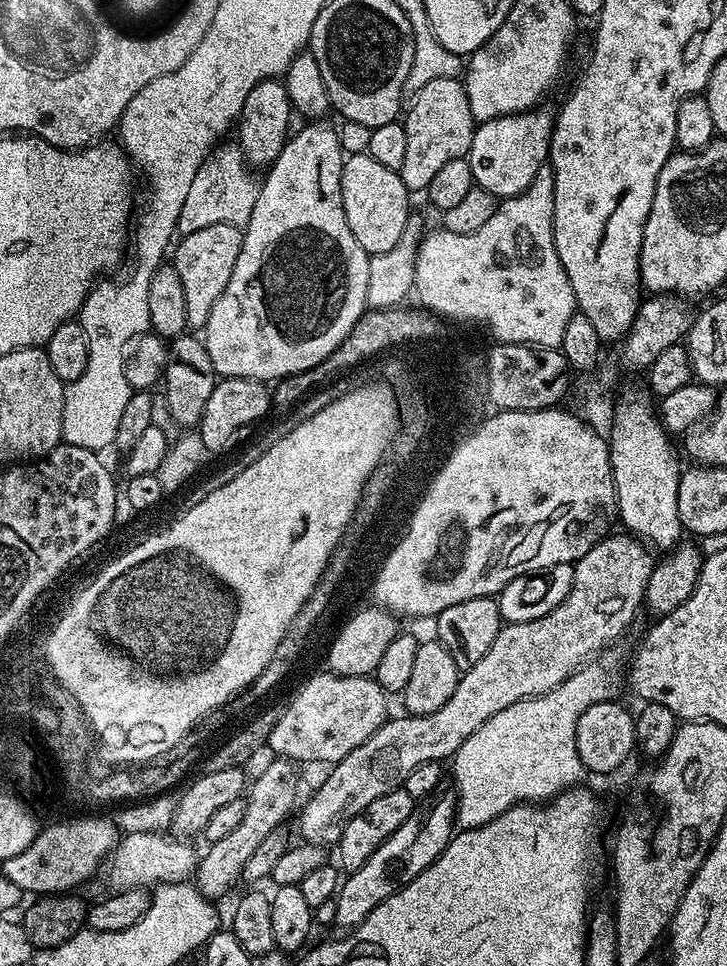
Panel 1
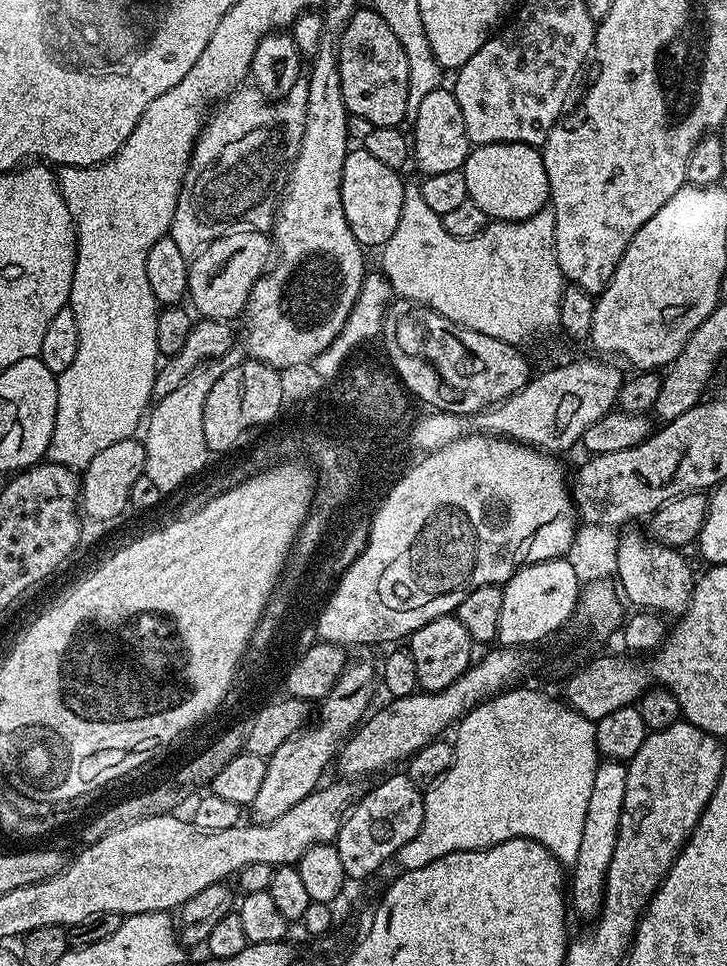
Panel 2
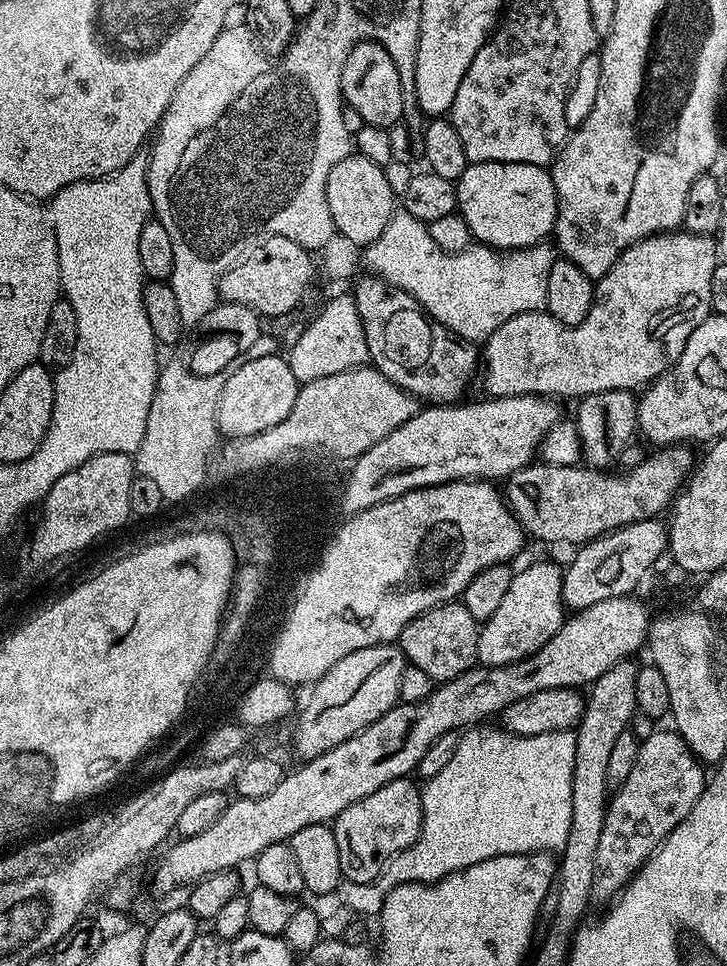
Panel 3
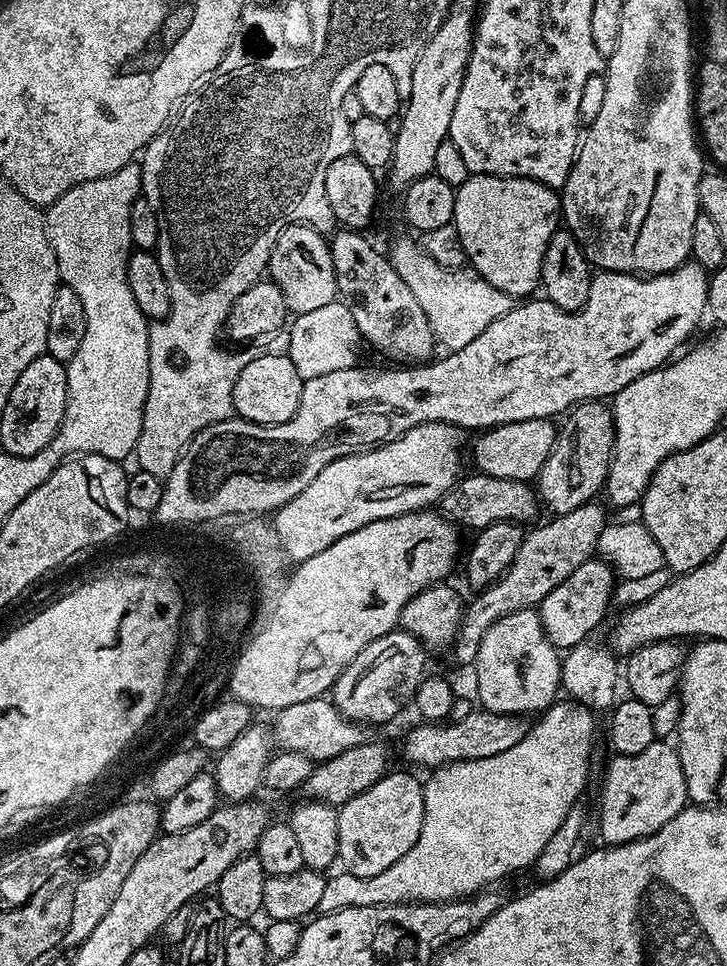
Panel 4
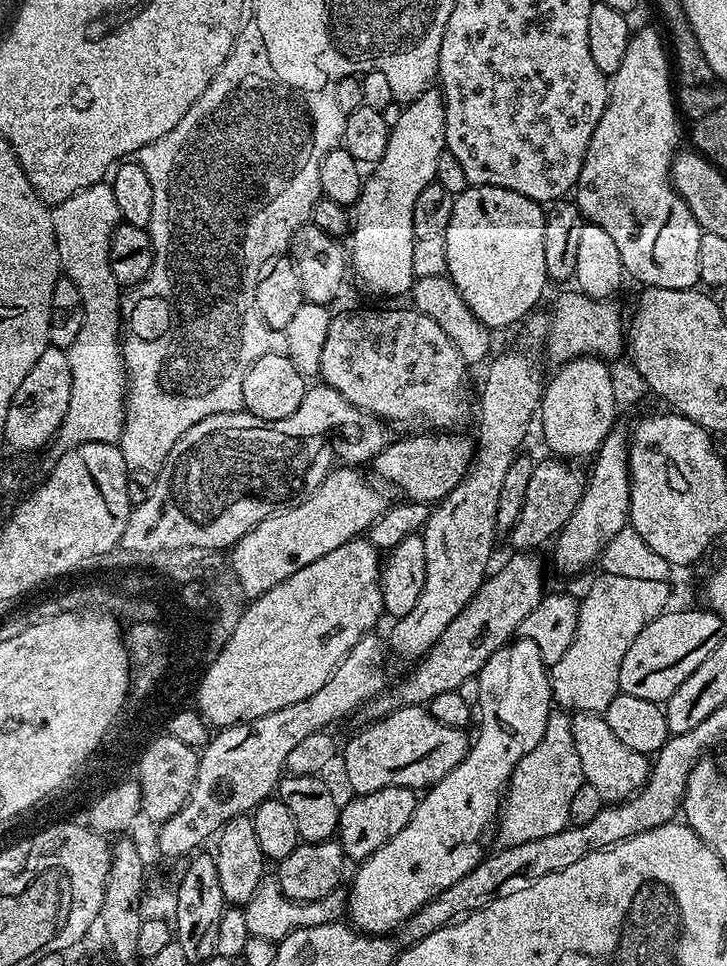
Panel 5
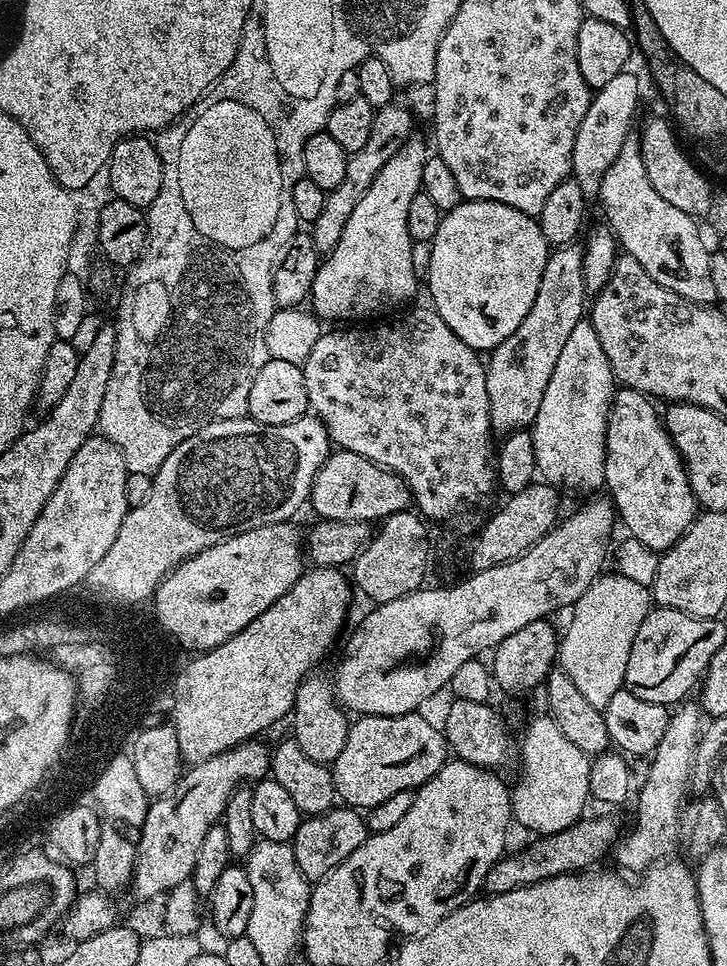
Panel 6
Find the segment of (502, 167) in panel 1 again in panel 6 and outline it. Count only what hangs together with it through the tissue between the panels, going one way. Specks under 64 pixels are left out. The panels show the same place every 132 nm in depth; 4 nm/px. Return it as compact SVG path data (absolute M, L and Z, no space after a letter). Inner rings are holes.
M464 200L441 215L438 234L432 239L430 270L426 277L428 292L432 295L431 307L466 346L477 350L497 348L518 330L522 318L526 318L530 306L534 306L538 282L542 282L542 270L546 270L549 255L550 246L533 217L502 202Z

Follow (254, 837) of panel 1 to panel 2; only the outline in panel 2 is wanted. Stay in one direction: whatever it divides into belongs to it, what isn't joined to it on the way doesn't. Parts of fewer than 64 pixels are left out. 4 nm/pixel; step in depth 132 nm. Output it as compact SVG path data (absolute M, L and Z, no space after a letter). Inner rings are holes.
M364 662L347 665L334 687L319 701L321 720L313 728L305 726L290 738L286 738L286 742L282 742L282 746L278 746L278 750L274 750L274 754L267 757L266 778L262 778L262 786L258 786L258 794L250 806L251 823L269 824L274 822L274 818L282 818L282 814L286 814L290 806L298 806L302 798L321 787L325 779L324 767L331 760L333 763L341 742L347 739L367 715L374 694L374 684L377 685L377 682L378 674L374 666L372 668Z

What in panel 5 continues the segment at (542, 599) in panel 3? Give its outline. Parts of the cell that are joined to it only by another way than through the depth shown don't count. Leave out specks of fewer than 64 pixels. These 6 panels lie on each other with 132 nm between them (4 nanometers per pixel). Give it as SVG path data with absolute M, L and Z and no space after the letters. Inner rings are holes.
M527 642L513 643L511 646L505 646L497 650L496 653L490 655L489 660L482 666L478 680L478 689L480 693L480 701L478 703L478 724L480 720L480 737L475 737L474 743L469 747L468 752L464 756L464 760L458 766L454 766L454 770L450 770L450 774L446 774L446 778L442 778L438 783L432 785L417 799L416 809L410 818L410 822L406 826L402 826L402 830L398 830L398 834L394 834L394 838L390 838L390 842L386 842L386 846L380 846L374 854L370 854L366 859L359 861L356 877L352 880L352 889L346 892L346 908L352 917L351 923L355 925L359 931L365 934L392 934L395 933L404 923L406 923L415 912L422 906L426 906L431 900L435 900L438 894L442 894L450 886L454 886L454 882L458 882L462 878L466 878L466 874L470 874L470 870L474 870L474 866L478 866L480 861L486 855L484 849L484 835L488 831L493 831L494 825L497 823L498 817L502 811L502 797L505 795L508 779L512 777L512 772L518 766L518 762L530 750L534 750L534 746L538 746L538 742L542 742L542 734L546 734L546 722L548 715L554 711L554 701L552 698L552 677L550 675L549 665L545 664L544 659L536 653L536 647Z

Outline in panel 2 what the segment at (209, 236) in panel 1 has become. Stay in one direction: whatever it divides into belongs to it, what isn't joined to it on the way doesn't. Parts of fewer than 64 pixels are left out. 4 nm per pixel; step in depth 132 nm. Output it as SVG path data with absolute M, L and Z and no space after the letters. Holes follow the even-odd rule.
M231 232L210 242L191 257L188 266L187 299L192 300L191 307L205 320L235 321L248 305L252 288L268 271L273 256L274 245L262 232Z

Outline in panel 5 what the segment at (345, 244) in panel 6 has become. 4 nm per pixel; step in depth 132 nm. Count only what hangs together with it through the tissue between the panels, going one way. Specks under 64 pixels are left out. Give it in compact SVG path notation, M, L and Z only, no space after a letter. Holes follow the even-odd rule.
M433 86L419 96L414 102L403 105L399 109L400 117L391 121L388 129L388 141L386 142L386 154L382 154L382 158L371 169L372 177L369 175L364 182L364 189L360 191L360 197L356 199L354 205L354 223L350 228L350 241L352 240L352 248L350 244L350 268L356 271L356 276L360 279L360 284L368 292L373 292L376 296L400 296L411 293L414 283L414 242L416 235L414 234L414 202L418 198L418 194L422 194L422 190L426 190L428 184L433 183L436 179L436 167L438 166L438 158L446 151L444 143L446 142L446 110L444 109L444 93L439 87Z

